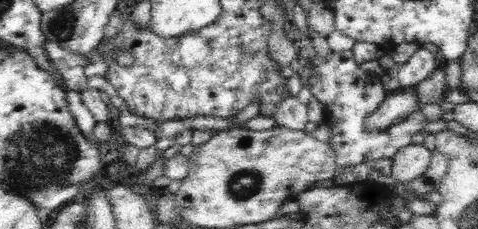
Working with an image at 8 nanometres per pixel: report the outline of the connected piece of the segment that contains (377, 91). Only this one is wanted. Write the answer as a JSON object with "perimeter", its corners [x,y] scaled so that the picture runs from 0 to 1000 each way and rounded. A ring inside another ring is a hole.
{"perimeter":[[[736,218],[718,227],[692,223],[682,253],[678,245],[669,249],[663,236],[642,266],[636,293],[640,306],[655,297],[655,310],[663,314],[663,336],[649,341],[649,402],[653,424],[661,428],[669,454],[676,454],[680,480],[678,537],[690,550],[690,568],[695,568],[688,633],[703,659],[701,703],[709,729],[741,729],[745,716],[762,707],[766,690],[782,703],[791,694],[818,694],[837,646],[862,629],[862,594],[872,576],[881,576],[897,533],[883,485],[874,476],[854,502],[849,524],[816,550],[803,576],[768,576],[762,559],[762,520],[799,454],[810,402],[793,328],[776,323],[770,310],[764,314],[745,271],[745,258],[741,258]]]}

